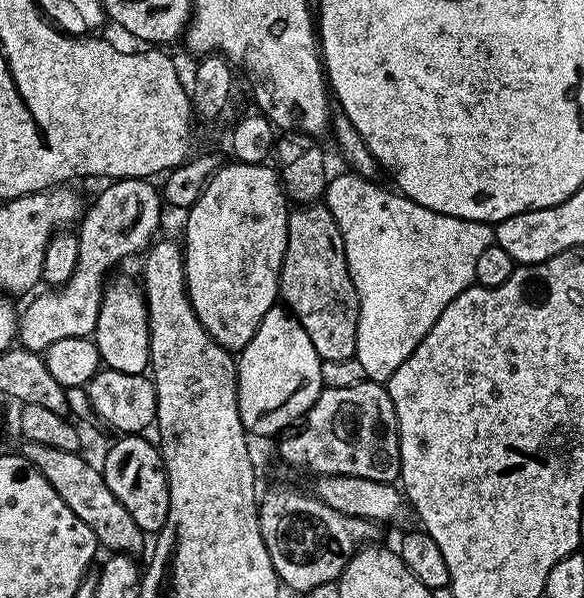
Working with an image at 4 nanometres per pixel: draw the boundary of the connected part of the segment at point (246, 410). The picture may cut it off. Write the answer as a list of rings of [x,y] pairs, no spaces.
[[[287,307],[270,308],[262,317],[262,325],[258,325],[258,333],[236,359],[238,409],[245,432],[252,437],[287,432],[303,420],[324,388],[322,360],[314,349],[314,341],[306,337],[306,329]]]

